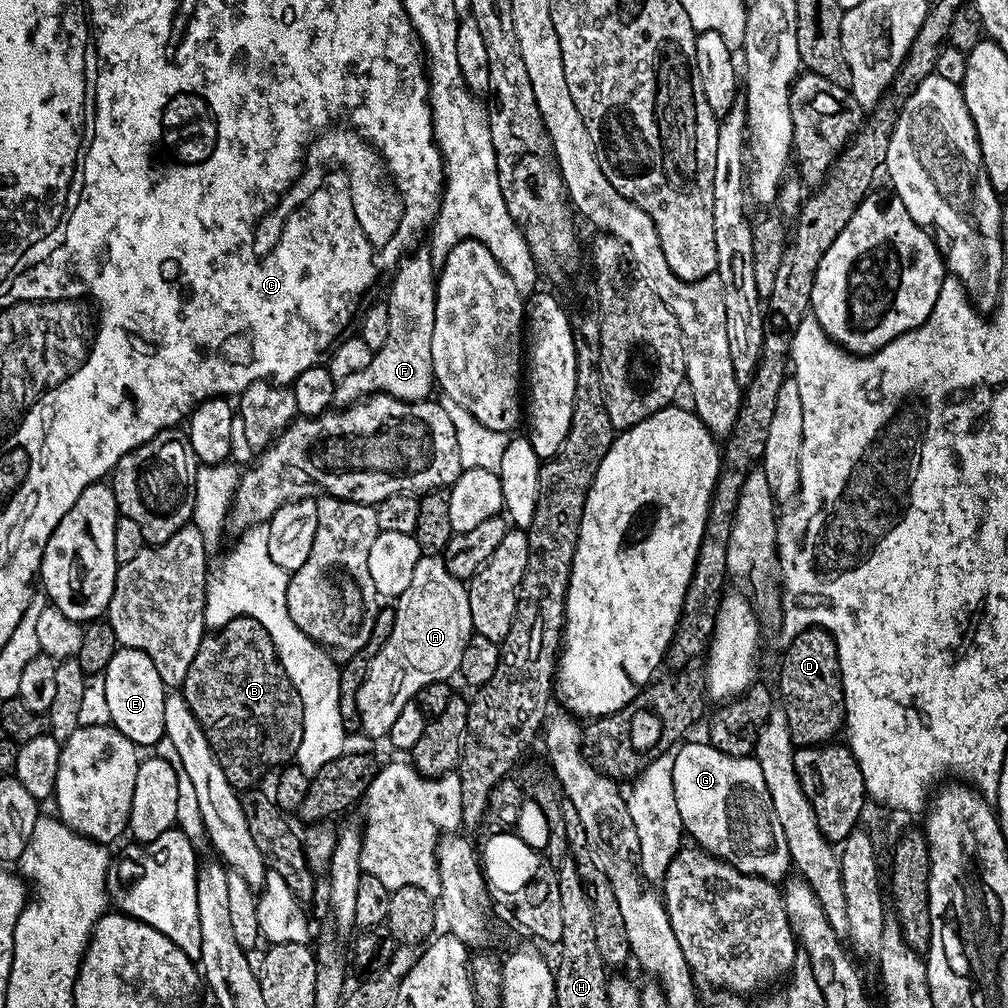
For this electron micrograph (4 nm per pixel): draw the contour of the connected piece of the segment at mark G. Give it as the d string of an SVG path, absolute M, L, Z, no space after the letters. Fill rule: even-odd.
M684 742L675 749L674 755L671 757L674 762L674 802L678 802L678 814L684 823L685 833L690 837L693 836L695 843L699 847L704 848L719 860L724 860L730 866L734 866L742 874L747 876L757 876L763 880L771 880L780 882L789 875L792 868L792 859L790 858L790 846L786 846L786 834L782 834L782 825L778 822L778 814L774 814L774 802L770 802L770 790L766 788L766 778L762 776L762 766L758 766L758 762L752 756L731 756L716 747L711 742L703 742L704 744L688 744Z

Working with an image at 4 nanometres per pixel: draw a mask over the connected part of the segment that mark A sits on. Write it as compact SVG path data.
M421 555L418 566L414 566L410 586L395 597L394 607L394 626L384 645L371 653L366 678L356 699L360 732L380 738L387 737L402 706L415 701L422 686L435 680L447 681L448 675L459 669L462 650L466 650L466 642L474 634L465 581L449 574L443 555Z

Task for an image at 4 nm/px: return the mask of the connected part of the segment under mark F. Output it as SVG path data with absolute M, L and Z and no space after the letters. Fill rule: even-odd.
M427 247L418 248L401 259L391 277L392 289L386 297L390 314L390 334L386 334L385 345L372 353L372 361L370 366L366 366L366 370L358 370L358 374L350 374L336 382L332 402L337 409L348 408L373 394L411 401L427 400L433 395L430 338L434 338L437 273L432 267L431 251Z

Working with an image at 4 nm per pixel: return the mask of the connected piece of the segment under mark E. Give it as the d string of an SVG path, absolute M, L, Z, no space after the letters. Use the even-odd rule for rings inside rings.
M117 647L110 666L103 672L106 682L106 703L110 706L111 725L141 749L151 749L164 735L164 698L166 689L154 662L142 650Z

